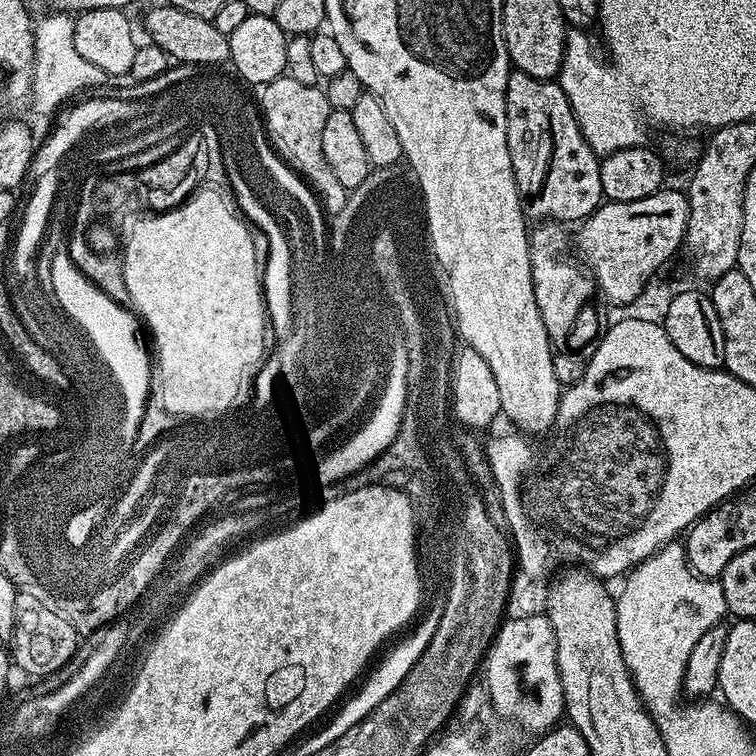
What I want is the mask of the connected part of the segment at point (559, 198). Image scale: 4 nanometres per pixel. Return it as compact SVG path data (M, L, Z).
M513 71L506 90L506 114L506 142L525 217L536 222L587 220L604 200L601 157L586 142L559 83Z

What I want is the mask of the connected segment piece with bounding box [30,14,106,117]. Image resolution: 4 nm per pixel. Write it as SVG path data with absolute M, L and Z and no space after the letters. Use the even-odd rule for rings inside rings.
M68 14L55 15L44 16L41 20L39 17L35 25L36 57L32 63L32 87L30 89L33 110L40 116L50 115L49 117L61 106L67 105L72 100L71 96L76 96L79 92L86 91L87 88L96 88L103 80L106 80L106 74L101 68L86 62L86 58L82 58L82 54L74 50L73 17Z

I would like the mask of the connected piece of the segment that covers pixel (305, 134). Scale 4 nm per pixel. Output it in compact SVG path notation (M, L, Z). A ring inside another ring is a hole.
M286 74L279 80L271 80L266 85L266 92L268 92L268 101L262 104L262 119L272 148L297 176L307 181L312 192L318 197L324 212L337 214L348 201L349 189L344 188L342 182L338 182L334 170L330 170L330 162L326 162L326 154L322 154L322 126L326 126L326 118L330 111L326 94L319 87L294 82L294 78Z

